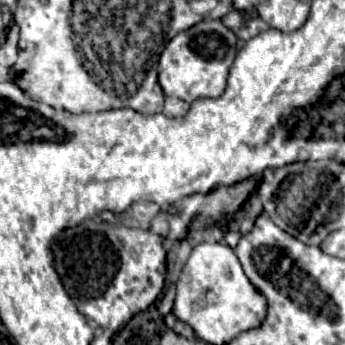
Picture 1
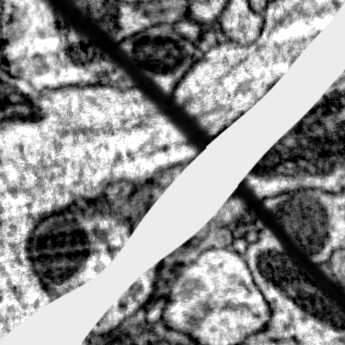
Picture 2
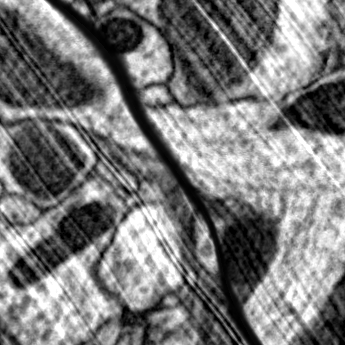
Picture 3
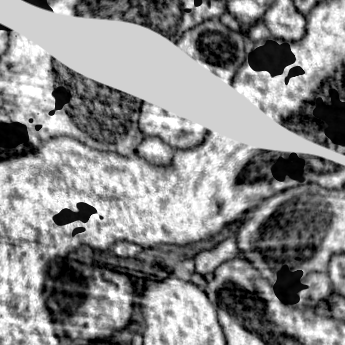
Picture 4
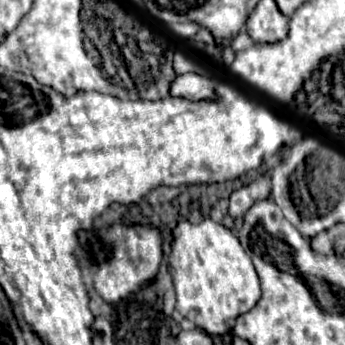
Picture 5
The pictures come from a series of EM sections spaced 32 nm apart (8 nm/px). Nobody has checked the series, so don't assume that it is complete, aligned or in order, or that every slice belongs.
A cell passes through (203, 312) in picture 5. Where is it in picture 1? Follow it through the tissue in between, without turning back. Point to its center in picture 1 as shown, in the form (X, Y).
(217, 301)

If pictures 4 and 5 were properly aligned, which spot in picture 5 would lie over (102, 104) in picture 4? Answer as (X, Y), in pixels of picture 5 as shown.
(134, 46)

